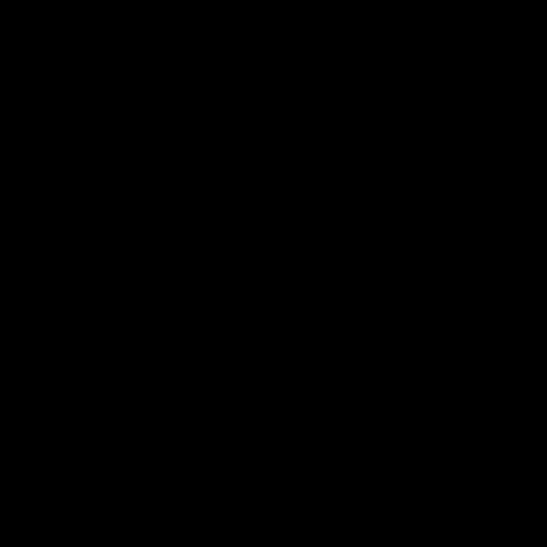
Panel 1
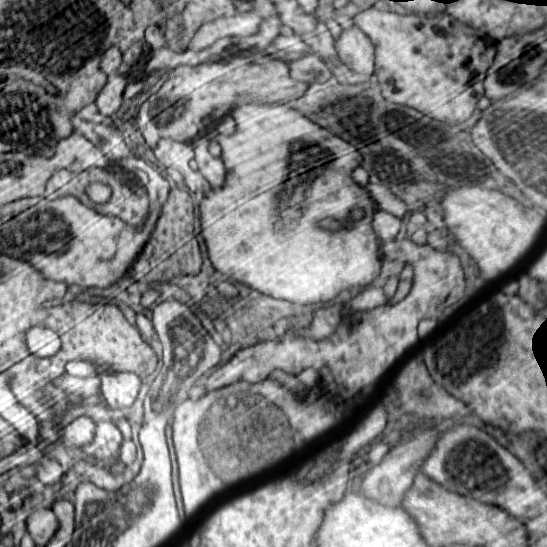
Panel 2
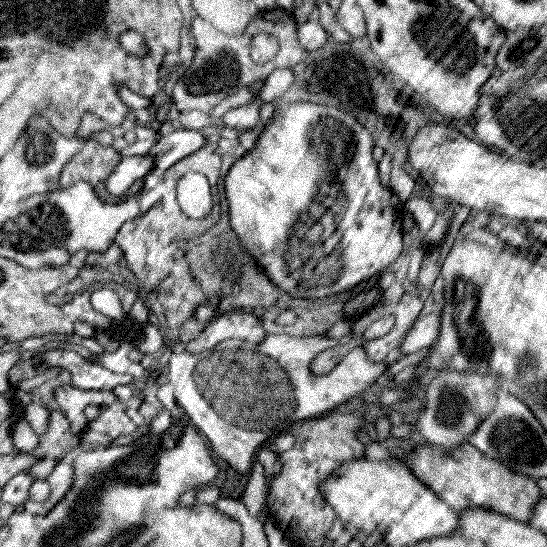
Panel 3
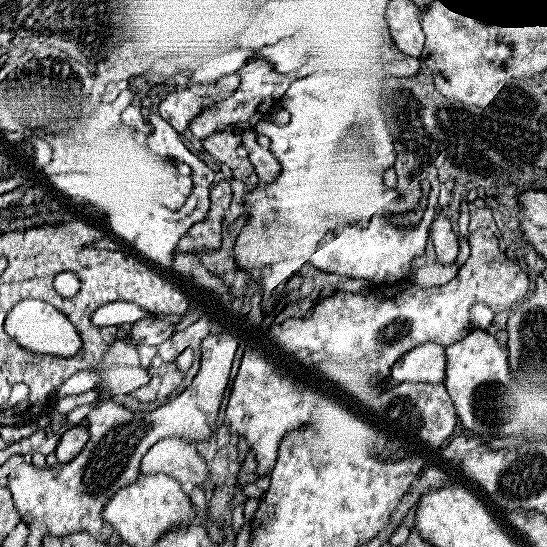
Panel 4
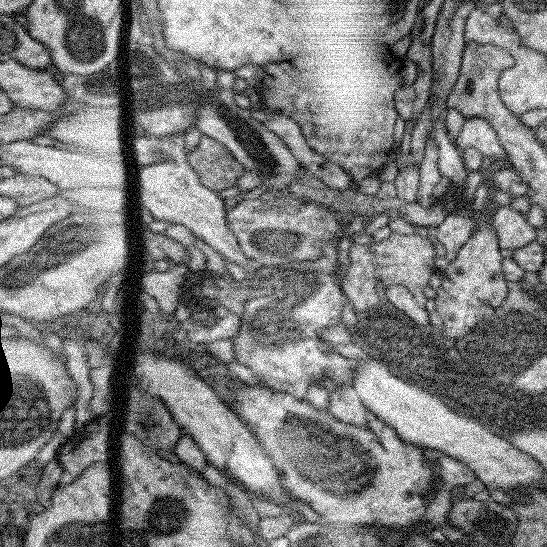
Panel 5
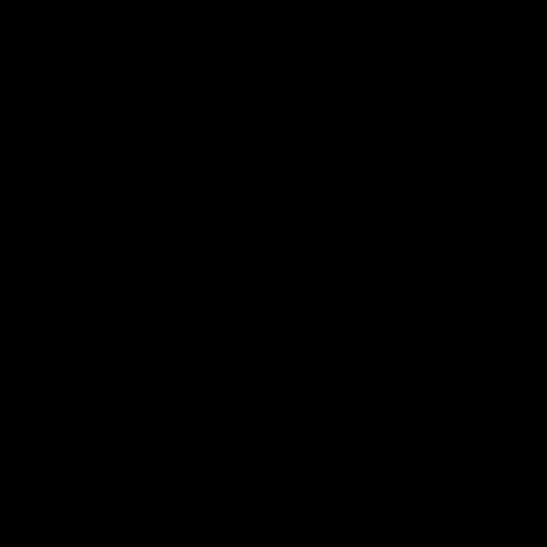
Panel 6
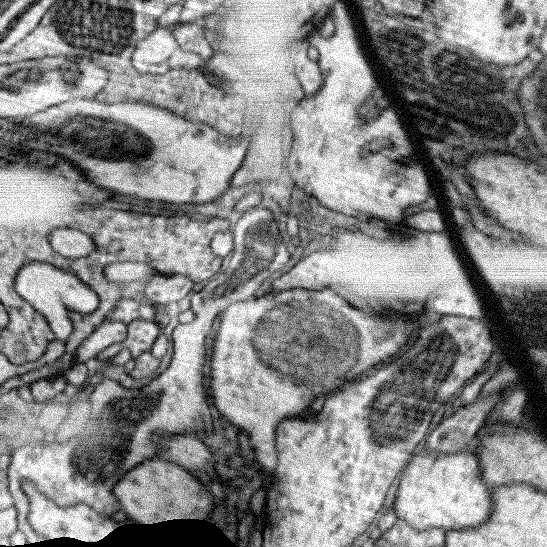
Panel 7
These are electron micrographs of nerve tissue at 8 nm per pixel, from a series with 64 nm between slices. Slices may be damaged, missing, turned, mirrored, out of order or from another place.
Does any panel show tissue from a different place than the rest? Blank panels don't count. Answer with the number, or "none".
5

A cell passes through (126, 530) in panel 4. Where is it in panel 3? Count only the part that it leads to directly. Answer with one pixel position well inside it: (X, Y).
(197, 538)

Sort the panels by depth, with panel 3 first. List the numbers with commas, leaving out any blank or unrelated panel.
3, 2, 7, 4

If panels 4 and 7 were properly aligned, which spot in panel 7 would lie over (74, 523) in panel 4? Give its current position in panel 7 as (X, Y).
(74, 498)

